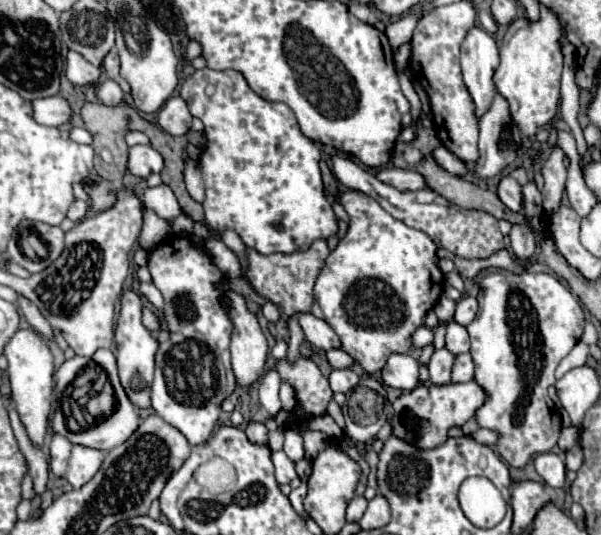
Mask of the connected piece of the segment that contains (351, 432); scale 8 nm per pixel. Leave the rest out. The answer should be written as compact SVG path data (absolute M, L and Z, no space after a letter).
M349 416L345 418L345 434L349 440L353 442L367 442L371 438L377 436L377 432L381 430L381 426L385 424L385 416L381 416L375 424L369 424L369 426L361 426L357 422L353 422Z

